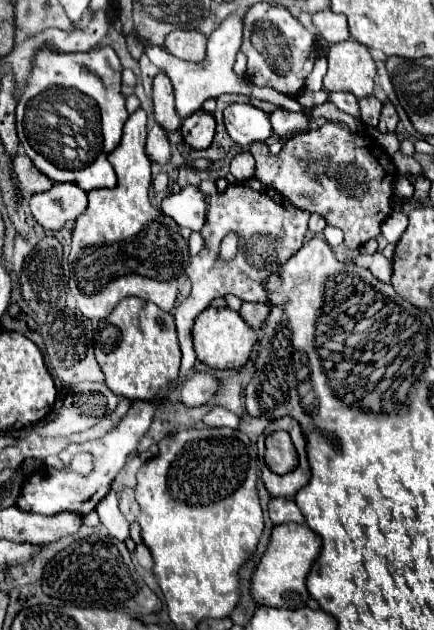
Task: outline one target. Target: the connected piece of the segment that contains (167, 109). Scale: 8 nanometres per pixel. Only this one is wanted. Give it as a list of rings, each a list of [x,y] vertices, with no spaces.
[[[159,72],[153,80],[153,114],[155,114],[155,122],[167,132],[181,128],[181,120],[179,116],[175,116],[171,80],[163,72]]]

